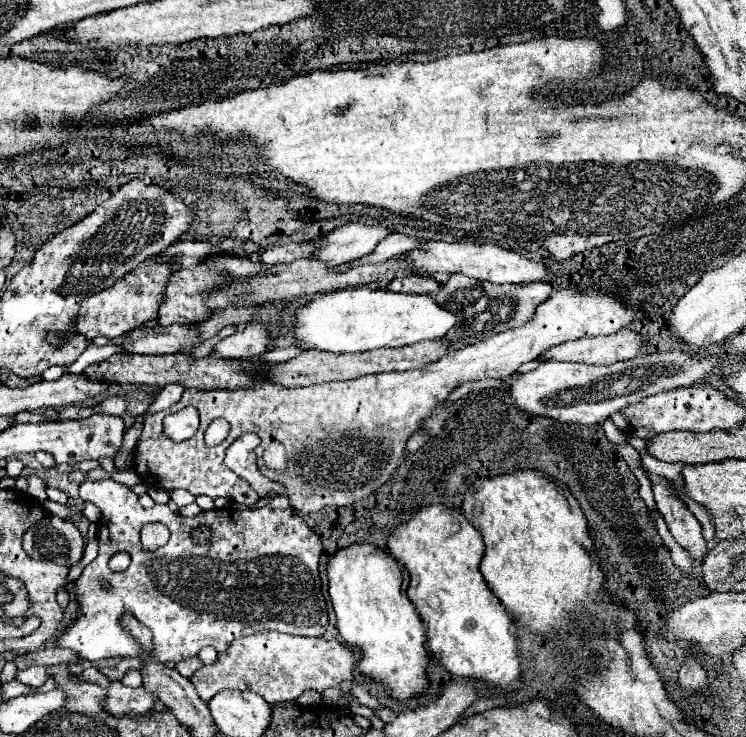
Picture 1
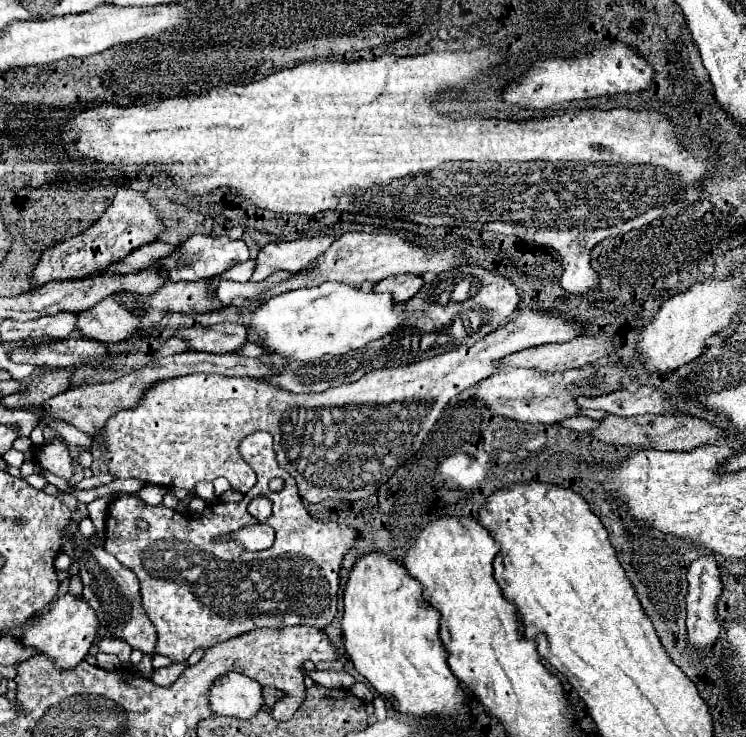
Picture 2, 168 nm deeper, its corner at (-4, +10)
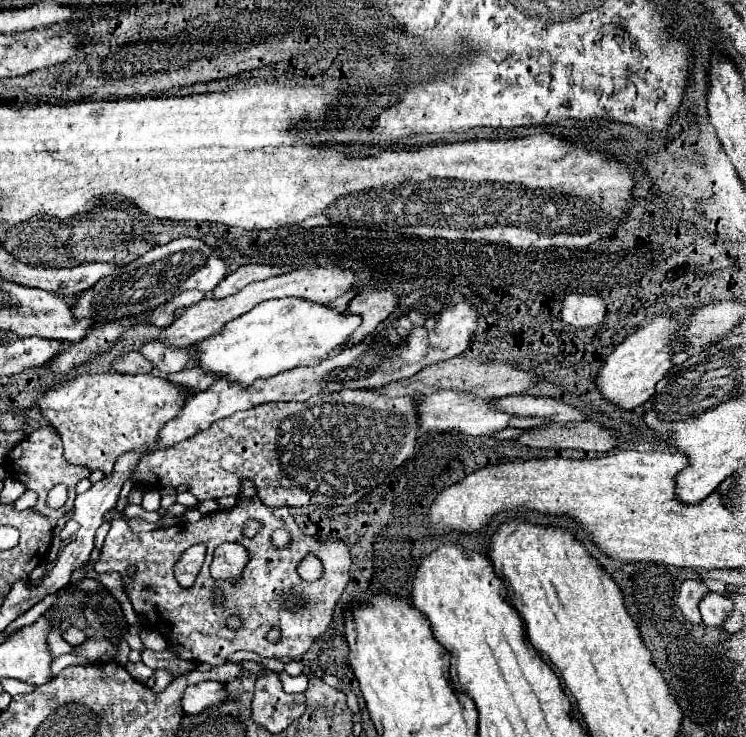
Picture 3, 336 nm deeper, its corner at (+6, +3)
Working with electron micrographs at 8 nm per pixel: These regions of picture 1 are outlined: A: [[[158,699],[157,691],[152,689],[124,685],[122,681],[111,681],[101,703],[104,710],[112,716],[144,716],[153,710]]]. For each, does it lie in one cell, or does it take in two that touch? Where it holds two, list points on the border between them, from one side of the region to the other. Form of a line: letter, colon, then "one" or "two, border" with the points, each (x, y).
A: one

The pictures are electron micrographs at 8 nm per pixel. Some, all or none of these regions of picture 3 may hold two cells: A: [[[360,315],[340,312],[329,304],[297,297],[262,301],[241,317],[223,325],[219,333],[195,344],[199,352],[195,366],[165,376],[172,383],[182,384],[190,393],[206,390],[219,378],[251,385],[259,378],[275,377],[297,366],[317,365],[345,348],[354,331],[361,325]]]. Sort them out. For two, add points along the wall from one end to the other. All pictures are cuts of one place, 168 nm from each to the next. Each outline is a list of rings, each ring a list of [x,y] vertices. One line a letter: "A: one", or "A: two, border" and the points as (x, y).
A: two, border (196, 365), (208, 371), (219, 377)

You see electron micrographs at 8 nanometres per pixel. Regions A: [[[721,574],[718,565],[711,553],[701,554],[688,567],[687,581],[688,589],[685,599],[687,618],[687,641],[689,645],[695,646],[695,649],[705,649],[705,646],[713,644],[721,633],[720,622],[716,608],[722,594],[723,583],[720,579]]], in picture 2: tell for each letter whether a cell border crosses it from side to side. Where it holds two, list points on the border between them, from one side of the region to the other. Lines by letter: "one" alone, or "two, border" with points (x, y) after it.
A: one

